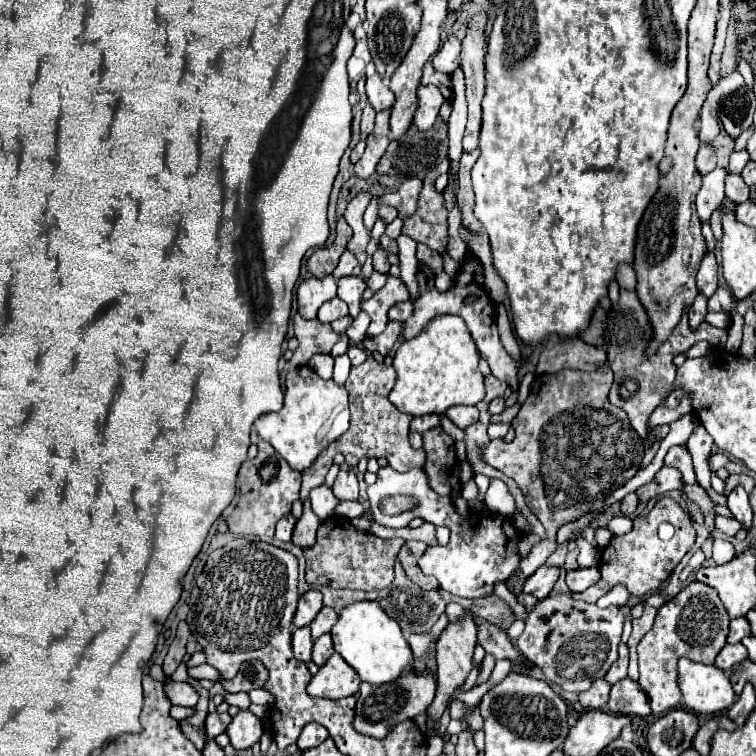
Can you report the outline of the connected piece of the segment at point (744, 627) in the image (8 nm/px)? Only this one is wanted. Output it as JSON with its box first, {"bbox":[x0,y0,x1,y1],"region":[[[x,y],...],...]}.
{"bbox":[728,618,750,644],"region":[[[734,618],[730,622],[730,634],[728,634],[728,642],[736,644],[740,642],[744,636],[750,636],[750,624],[746,618]]]}

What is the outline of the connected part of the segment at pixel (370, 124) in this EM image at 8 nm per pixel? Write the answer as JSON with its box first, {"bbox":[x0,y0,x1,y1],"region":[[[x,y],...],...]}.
{"bbox":[360,106,376,138],"region":[[[366,106],[362,112],[362,126],[360,126],[362,138],[366,138],[374,130],[374,116],[376,116],[376,112],[372,110],[372,106]]]}

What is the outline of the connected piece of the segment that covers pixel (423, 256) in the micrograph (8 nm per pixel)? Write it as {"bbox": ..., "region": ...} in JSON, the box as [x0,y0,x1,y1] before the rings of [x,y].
{"bbox":[416,244,444,274],"region":[[[418,244],[418,252],[416,252],[418,260],[424,262],[426,266],[430,266],[434,270],[434,274],[444,272],[444,258],[440,252],[434,252],[432,248],[428,248],[426,244]]]}

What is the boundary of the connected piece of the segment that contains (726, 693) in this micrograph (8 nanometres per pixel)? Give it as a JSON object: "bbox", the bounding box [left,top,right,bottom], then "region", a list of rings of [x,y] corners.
{"bbox":[678,658,736,714],"region":[[[688,658],[678,660],[678,686],[686,708],[696,714],[726,712],[736,700],[736,692],[724,670]]]}

